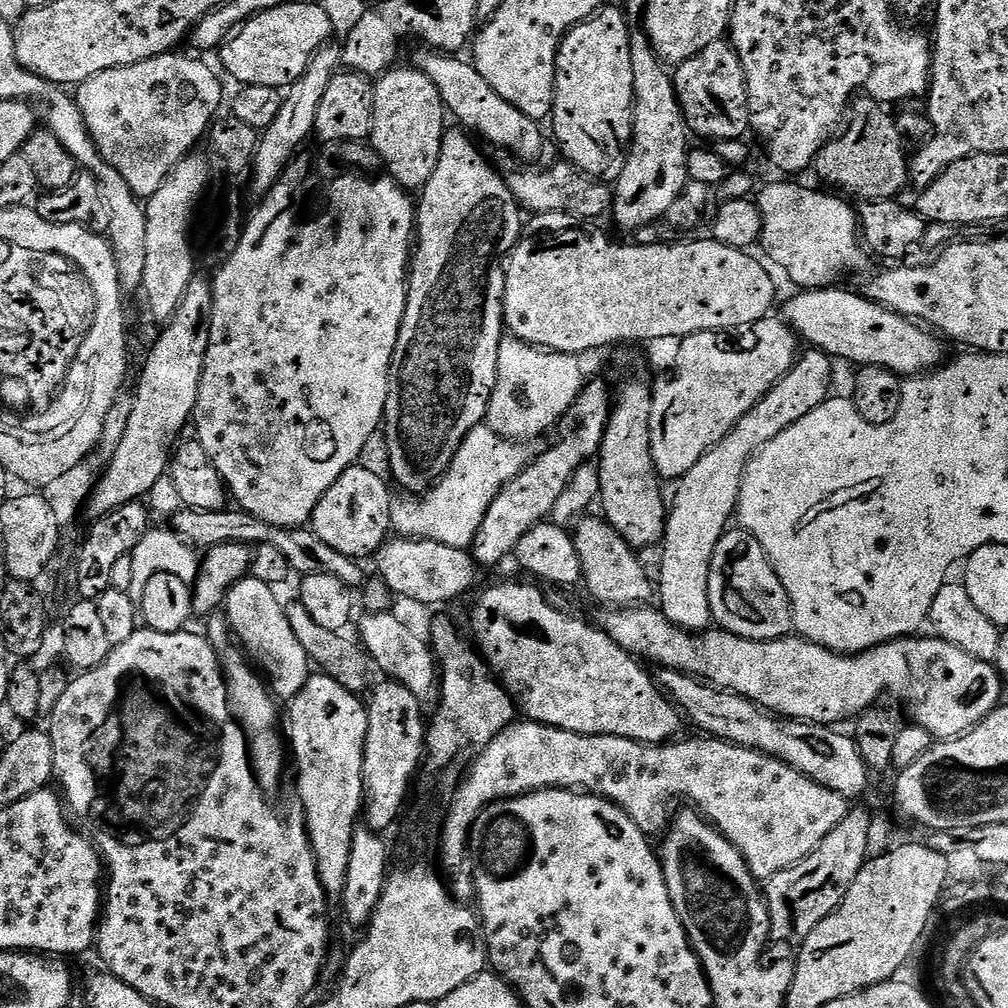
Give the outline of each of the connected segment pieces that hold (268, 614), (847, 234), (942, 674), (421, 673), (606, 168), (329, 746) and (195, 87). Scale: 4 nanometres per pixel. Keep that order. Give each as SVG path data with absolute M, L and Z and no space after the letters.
M245 578L228 592L228 599L224 601L222 608L226 613L229 629L241 649L258 665L272 695L277 701L285 702L284 700L294 699L300 691L301 695L309 687L308 675L314 672L314 668L306 650L302 650L302 642L294 638L285 605L280 605L276 592L277 589L271 584Z
M768 184L758 192L758 195L760 194L758 207L764 223L759 243L764 244L769 258L797 284L795 287L800 290L833 287L834 282L843 281L840 280L843 276L866 267L870 259L862 243L857 209L851 208L843 195L828 192L819 192L816 188L799 188L796 184Z
M633 606L608 610L605 613L602 627L619 648L624 648L645 661L653 660L660 668L687 672L690 676L698 676L709 684L715 684L717 688L742 694L764 711L775 712L778 716L789 716L791 720L840 726L843 725L840 724L843 720L855 721L860 713L869 711L875 705L872 703L883 692L893 692L904 702L903 707L915 724L919 728L925 728L937 741L942 741L963 736L1002 704L1000 695L1004 692L1005 681L995 663L978 658L958 645L940 640L931 634L913 634L878 644L864 652L845 654L831 652L830 649L795 634L782 636L778 640L747 640L723 630L689 632L670 623L656 606Z
M395 611L374 612L365 615L360 624L359 643L369 657L381 668L385 677L391 678L414 694L424 710L432 710L440 703L440 669L436 653L427 639L424 640L404 620L395 616Z
M605 6L582 23L574 25L560 42L556 55L556 81L552 95L552 132L564 151L563 159L585 176L601 182L614 182L622 174L632 144L632 99L634 98L634 70L630 50L632 32L625 9Z
M324 682L324 685L313 683L311 687L307 689L306 697L312 704L320 704L323 700L328 700L333 696L334 699L340 703L340 709L337 712L296 712L292 716L292 736L290 732L290 744L296 747L296 764L300 767L300 777L296 780L296 788L300 791L300 802L302 805L302 811L304 813L304 819L308 826L308 837L312 843L312 849L316 855L316 865L318 866L318 874L320 875L320 881L324 887L324 893L327 894L329 901L340 902L343 901L344 891L346 890L346 880L348 878L348 871L350 870L350 854L352 850L352 843L356 837L356 829L358 827L358 821L362 816L362 809L365 807L364 800L364 782L363 782L363 756L364 747L366 746L367 740L367 714L368 710L365 701L361 699L357 693L346 690L341 684L334 684Z
M176 55L150 57L149 60L134 65L103 70L82 81L74 92L76 104L82 110L82 118L100 156L114 166L118 174L122 174L122 178L126 178L130 190L134 190L134 194L141 198L158 194L178 162L182 162L199 145L196 143L200 139L205 139L210 125L220 112L220 103L224 100L219 78L202 61Z

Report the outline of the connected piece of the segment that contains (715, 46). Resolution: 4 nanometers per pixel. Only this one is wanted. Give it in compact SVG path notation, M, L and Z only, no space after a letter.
M727 39L715 40L706 46L694 58L684 60L675 69L676 93L680 99L680 105L684 111L684 117L689 129L700 136L705 136L708 142L718 140L739 140L747 137L750 132L752 115L748 109L748 87L746 86L746 74L742 70L740 55L732 47Z

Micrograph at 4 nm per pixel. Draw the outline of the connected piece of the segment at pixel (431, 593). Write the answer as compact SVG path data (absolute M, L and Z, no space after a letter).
M392 538L380 549L374 563L380 567L379 577L397 597L405 596L416 604L448 604L475 586L475 558L467 548L446 546L433 540Z

